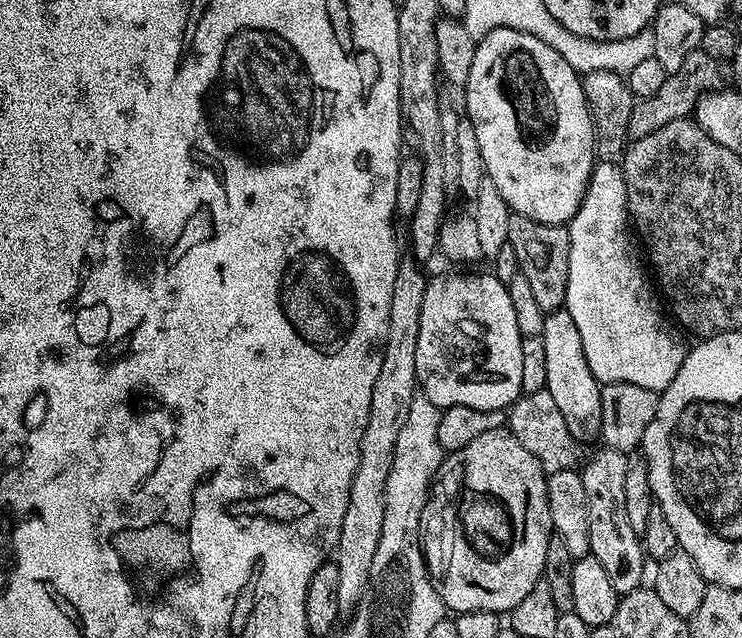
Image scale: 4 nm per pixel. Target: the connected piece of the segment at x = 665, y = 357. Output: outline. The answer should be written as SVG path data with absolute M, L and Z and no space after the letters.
M600 160L592 167L592 178L586 194L574 218L568 221L566 227L570 238L570 274L566 282L564 307L567 308L570 318L574 318L574 326L578 326L582 350L586 350L586 362L590 370L594 370L594 378L600 381L601 385L634 382L634 386L646 386L646 390L663 392L666 386L670 386L670 382L674 382L674 374L682 370L686 355L686 343L684 344L683 340L685 337L681 329L666 315L653 281L650 276L648 281L648 276L644 273L645 265L642 263L641 253L639 256L632 245L634 236L630 231L626 178L619 163Z

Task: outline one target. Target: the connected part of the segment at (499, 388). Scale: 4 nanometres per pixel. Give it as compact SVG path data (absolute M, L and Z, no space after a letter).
M456 271L460 272L431 277L422 296L416 383L442 410L450 406L507 409L522 394L522 342L507 283L495 274L471 276L471 271Z

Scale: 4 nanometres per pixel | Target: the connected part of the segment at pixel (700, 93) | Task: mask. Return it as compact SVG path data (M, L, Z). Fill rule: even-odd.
M699 50L691 52L686 62L682 62L682 66L678 66L676 72L668 74L666 82L662 82L657 92L650 94L650 98L637 99L633 103L628 131L629 141L646 138L646 134L654 134L654 130L662 130L662 126L667 126L669 122L691 117L696 104L707 92L721 91L725 84L726 68L721 61L710 58L710 54Z

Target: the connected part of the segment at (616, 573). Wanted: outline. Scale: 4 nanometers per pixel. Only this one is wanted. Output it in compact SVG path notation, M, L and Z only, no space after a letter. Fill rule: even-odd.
M600 446L589 460L587 457L583 461L579 469L582 486L586 489L586 514L590 518L588 550L590 555L598 558L598 562L602 562L618 594L633 592L645 583L646 557L642 536L634 530L634 526L630 526L630 518L626 518L626 470L629 459L629 453Z

